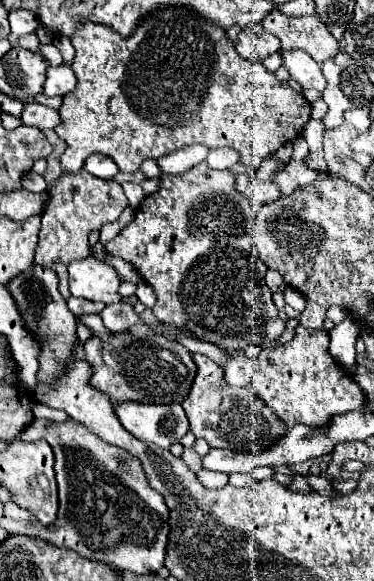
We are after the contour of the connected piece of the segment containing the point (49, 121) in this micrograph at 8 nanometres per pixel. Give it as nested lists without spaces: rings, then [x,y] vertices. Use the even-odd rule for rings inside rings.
[[[31,102],[25,106],[23,110],[23,116],[21,116],[23,124],[27,126],[35,126],[39,130],[49,130],[49,128],[55,128],[59,126],[61,122],[61,116],[57,110],[49,108],[49,106],[43,106],[39,102]]]

